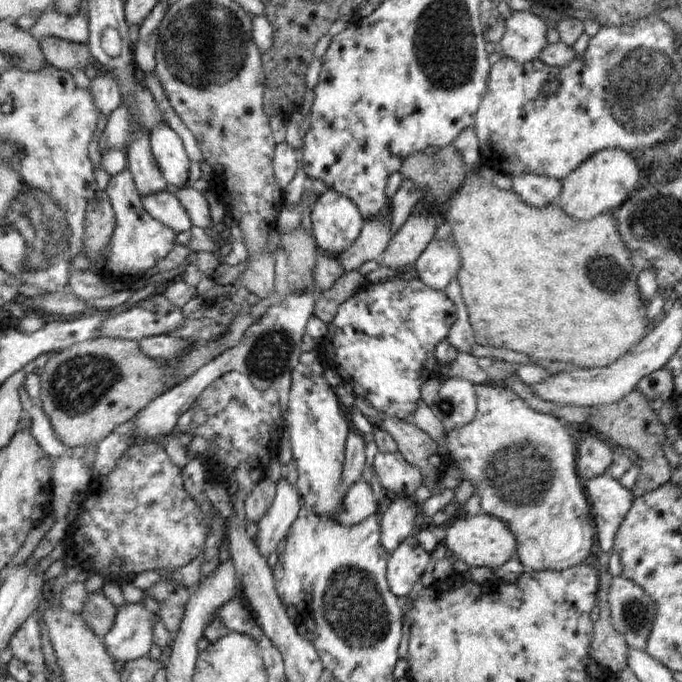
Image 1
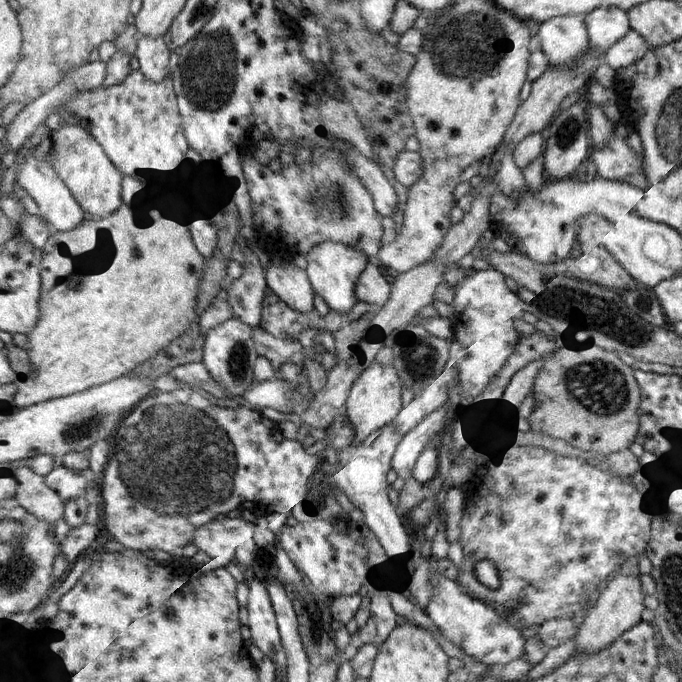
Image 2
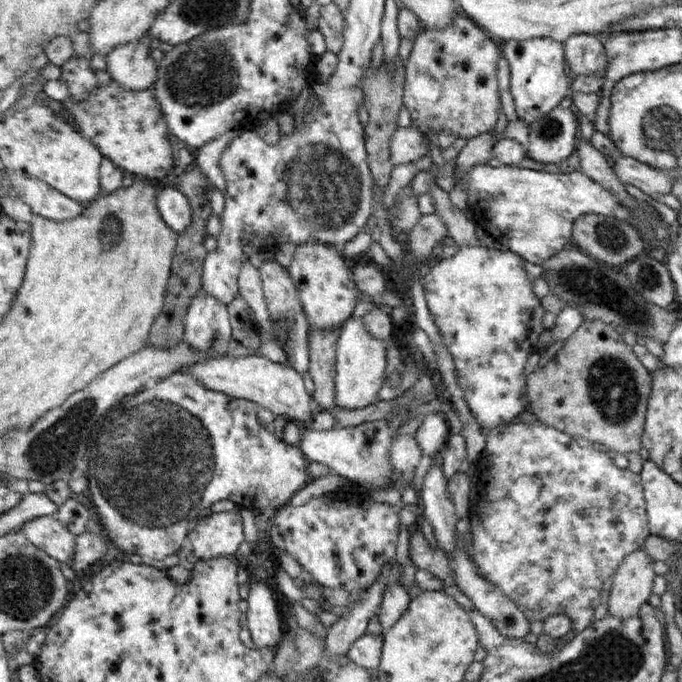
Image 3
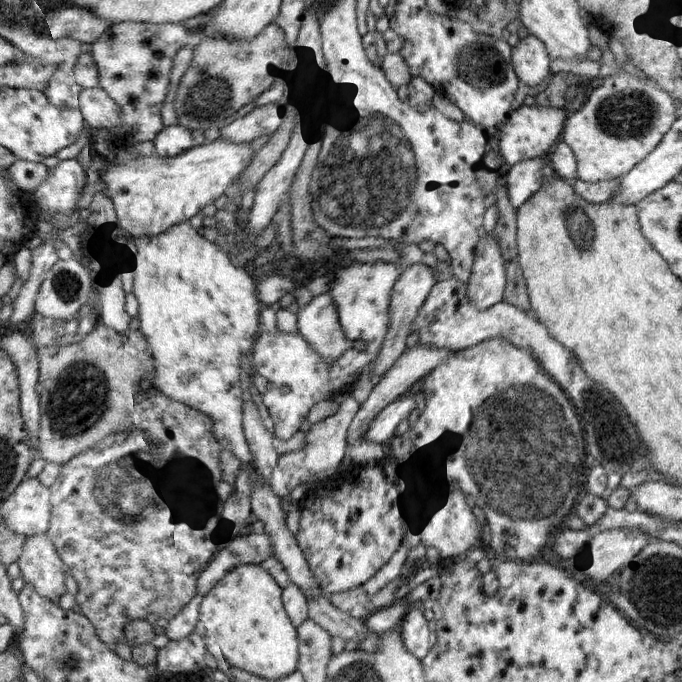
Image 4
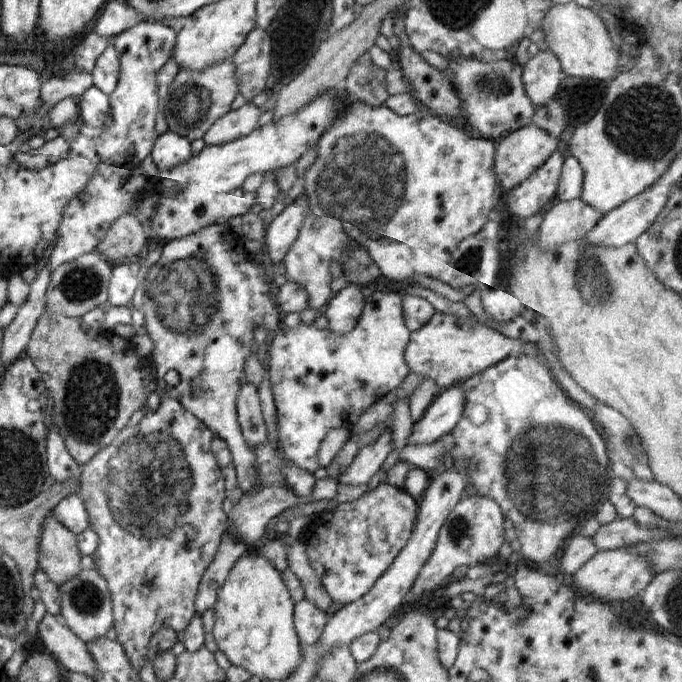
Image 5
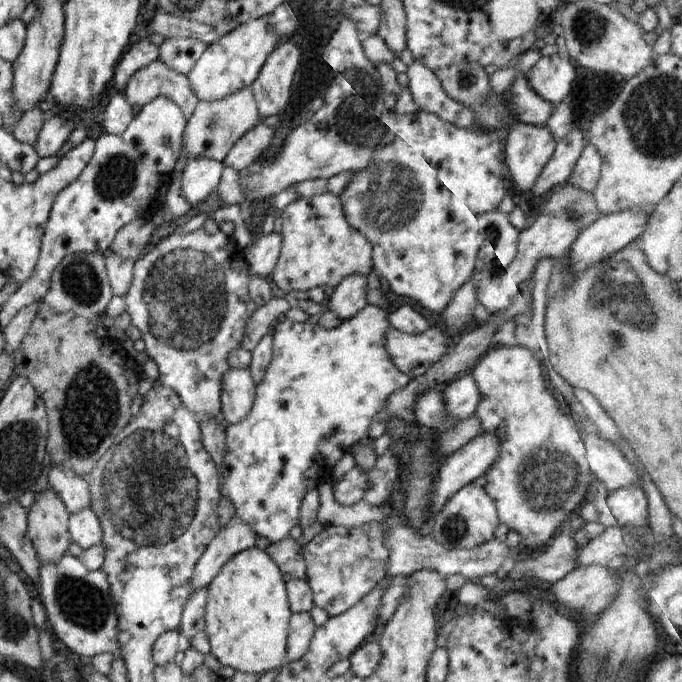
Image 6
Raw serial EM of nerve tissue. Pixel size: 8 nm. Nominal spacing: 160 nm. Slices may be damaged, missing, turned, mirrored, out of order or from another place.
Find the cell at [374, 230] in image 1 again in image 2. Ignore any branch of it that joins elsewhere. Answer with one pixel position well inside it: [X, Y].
[370, 288]

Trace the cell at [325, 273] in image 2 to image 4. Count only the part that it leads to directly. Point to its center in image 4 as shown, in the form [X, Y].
[299, 378]

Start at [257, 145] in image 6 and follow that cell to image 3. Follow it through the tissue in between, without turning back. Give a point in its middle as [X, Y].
[406, 146]

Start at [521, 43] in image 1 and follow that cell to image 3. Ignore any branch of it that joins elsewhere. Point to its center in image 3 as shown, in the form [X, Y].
[129, 66]

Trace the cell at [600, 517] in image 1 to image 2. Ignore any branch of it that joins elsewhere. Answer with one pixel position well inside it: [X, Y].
[70, 485]

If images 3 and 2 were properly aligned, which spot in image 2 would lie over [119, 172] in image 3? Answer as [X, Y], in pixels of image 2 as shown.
[132, 184]

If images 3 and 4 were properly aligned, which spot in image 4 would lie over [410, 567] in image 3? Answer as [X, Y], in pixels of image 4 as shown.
[273, 557]

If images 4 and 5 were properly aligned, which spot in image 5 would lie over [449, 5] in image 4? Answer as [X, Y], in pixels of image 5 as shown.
[452, 25]

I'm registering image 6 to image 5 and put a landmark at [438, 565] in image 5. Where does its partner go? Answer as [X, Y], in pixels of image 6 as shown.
[430, 571]

